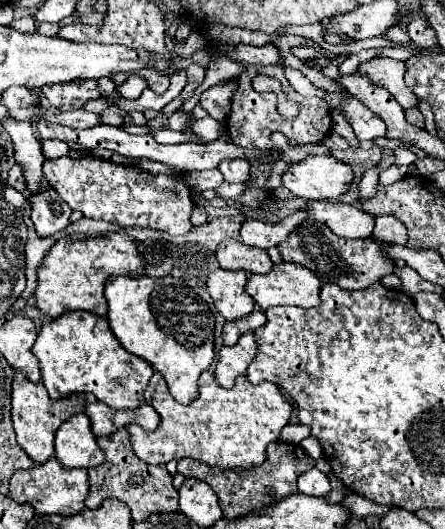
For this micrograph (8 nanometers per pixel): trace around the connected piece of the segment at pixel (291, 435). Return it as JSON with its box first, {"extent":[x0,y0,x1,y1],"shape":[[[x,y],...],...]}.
{"extent":[281,422,311,442],"shape":[[[299,422],[287,424],[283,428],[283,432],[281,432],[281,440],[285,440],[285,442],[301,442],[303,438],[309,436],[309,432],[311,432],[311,428],[307,424],[299,424]]]}

